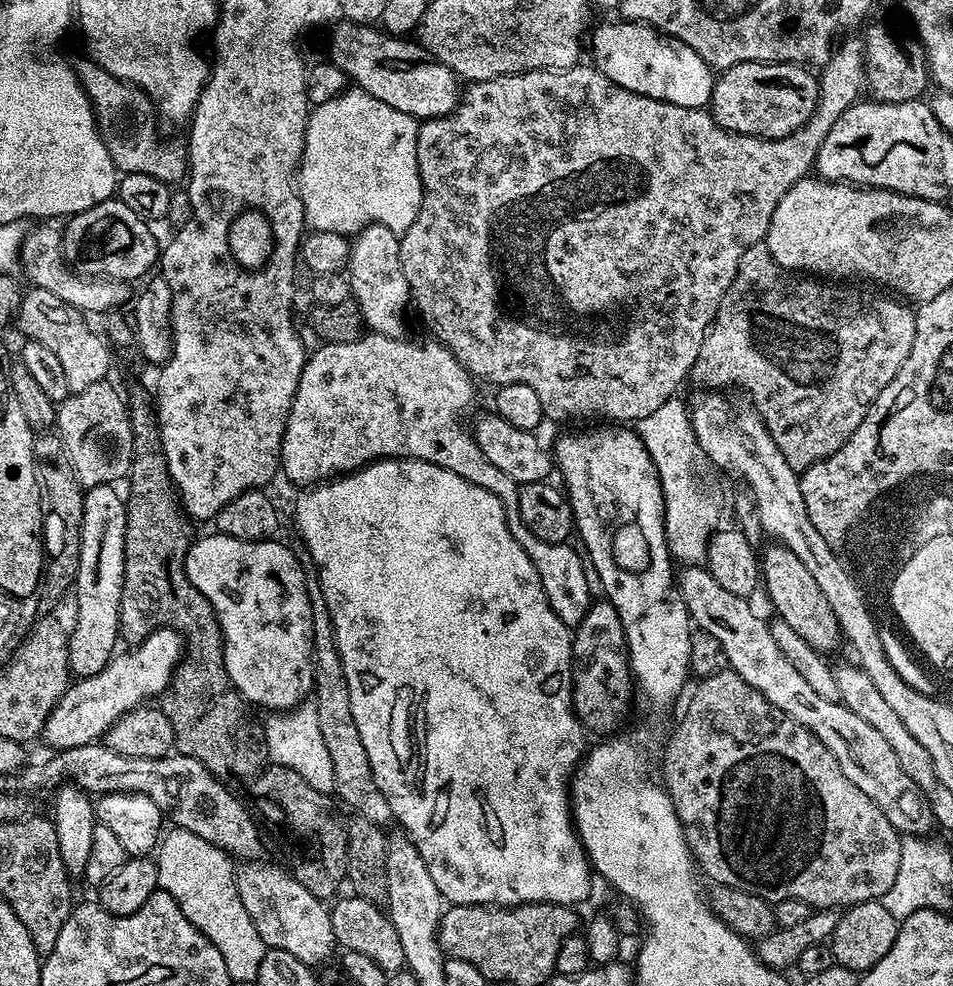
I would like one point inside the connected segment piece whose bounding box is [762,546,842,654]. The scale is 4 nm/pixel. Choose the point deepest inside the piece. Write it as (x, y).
(794, 595)

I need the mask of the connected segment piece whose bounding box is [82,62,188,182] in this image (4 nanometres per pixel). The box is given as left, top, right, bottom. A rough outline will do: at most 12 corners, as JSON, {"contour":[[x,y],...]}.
{"contour":[[86,62],[84,91],[121,173],[183,181],[141,88]]}

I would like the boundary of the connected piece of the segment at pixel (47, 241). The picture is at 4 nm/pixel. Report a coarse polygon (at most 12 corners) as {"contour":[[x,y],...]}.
{"contour":[[55,223],[29,227],[20,263],[31,283],[85,314],[128,300],[122,280],[85,278],[64,259]]}

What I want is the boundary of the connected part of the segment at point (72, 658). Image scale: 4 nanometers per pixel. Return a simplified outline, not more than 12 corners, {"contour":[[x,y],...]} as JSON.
{"contour":[[84,493],[73,677],[109,667],[120,630],[128,509]]}

